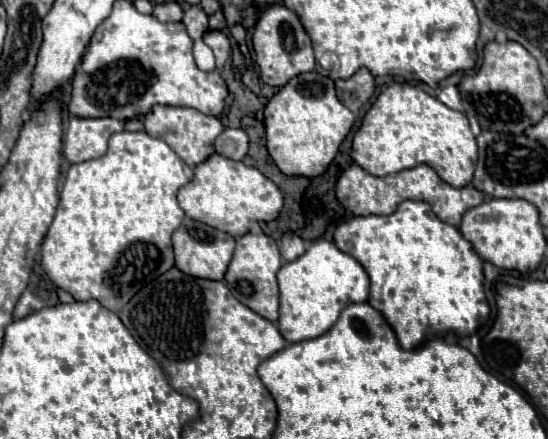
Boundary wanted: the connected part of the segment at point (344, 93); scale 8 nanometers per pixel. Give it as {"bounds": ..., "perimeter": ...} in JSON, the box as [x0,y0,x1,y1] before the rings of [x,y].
{"bounds":[335,67,375,113],"perimeter":[[[361,67],[349,79],[337,79],[335,85],[337,85],[339,101],[345,107],[349,107],[353,113],[357,113],[361,109],[361,105],[365,105],[375,91],[375,79],[369,73],[369,69],[365,69],[365,67]]]}

